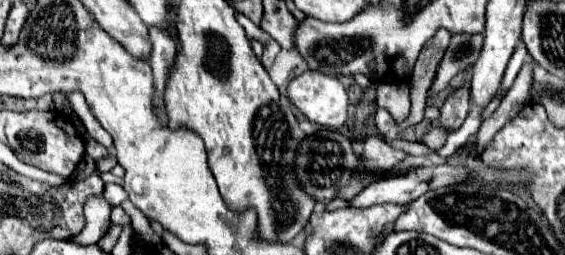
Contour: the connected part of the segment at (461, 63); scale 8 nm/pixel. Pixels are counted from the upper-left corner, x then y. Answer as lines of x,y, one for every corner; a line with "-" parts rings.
457,33
457,35
451,35
449,47
445,49
445,55
443,55
443,59
437,67
435,79
433,79
427,95
437,95
439,91
443,91
453,81
453,77
457,77
459,73
471,69
473,63
481,55
483,41
485,41
483,33
475,33
475,35

